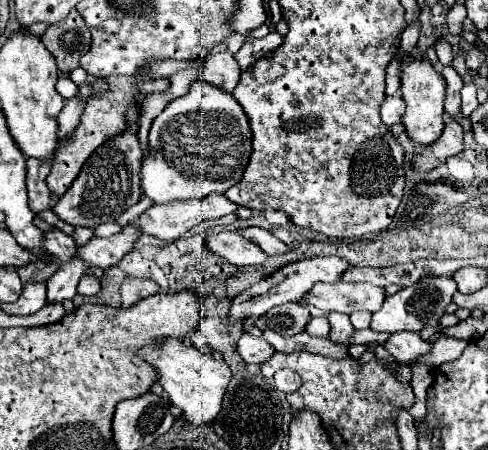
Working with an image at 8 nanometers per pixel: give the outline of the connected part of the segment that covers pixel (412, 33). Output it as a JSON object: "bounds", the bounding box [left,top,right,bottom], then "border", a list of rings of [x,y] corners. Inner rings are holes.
{"bounds":[398,21,420,57],"border":[[[414,21],[414,23],[410,23],[410,25],[404,29],[404,33],[400,35],[400,53],[398,53],[398,57],[400,57],[400,55],[408,55],[408,53],[416,47],[418,35],[420,35],[420,21]]]}

